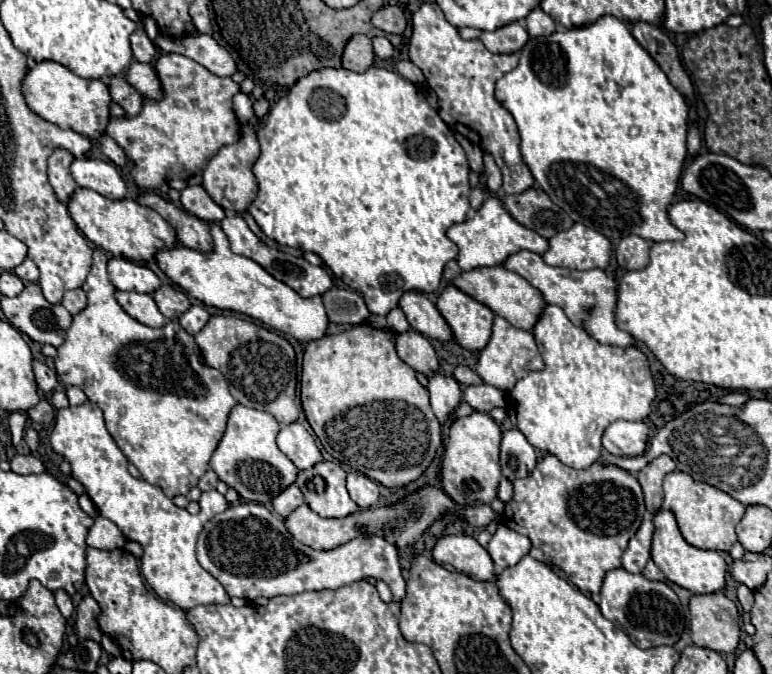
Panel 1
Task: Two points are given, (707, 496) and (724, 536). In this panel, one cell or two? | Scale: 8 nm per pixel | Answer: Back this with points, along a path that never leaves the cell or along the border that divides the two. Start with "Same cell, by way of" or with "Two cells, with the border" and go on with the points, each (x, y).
Same cell, by way of (716, 510)

